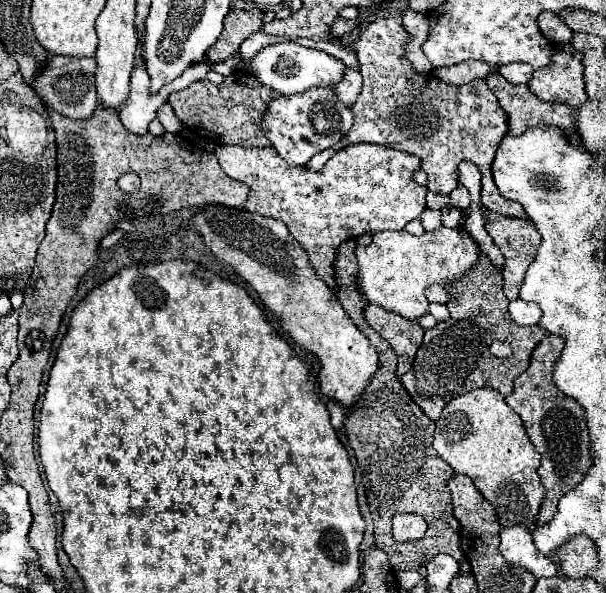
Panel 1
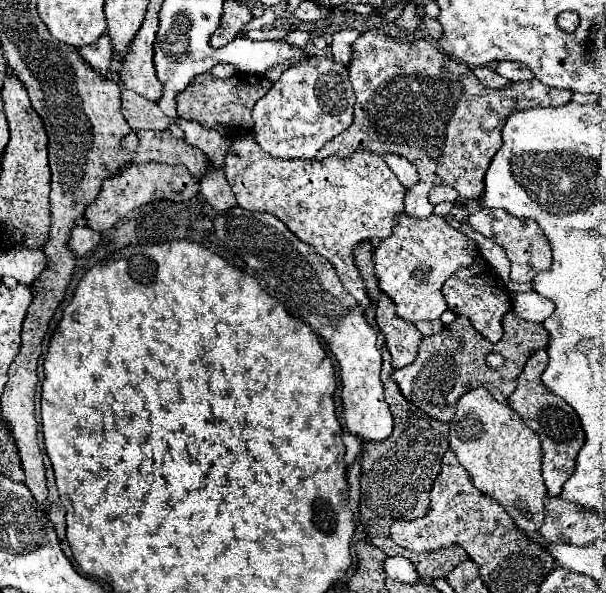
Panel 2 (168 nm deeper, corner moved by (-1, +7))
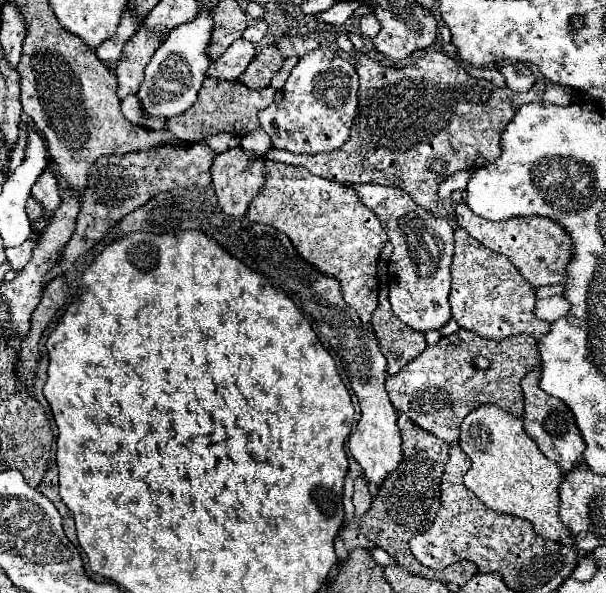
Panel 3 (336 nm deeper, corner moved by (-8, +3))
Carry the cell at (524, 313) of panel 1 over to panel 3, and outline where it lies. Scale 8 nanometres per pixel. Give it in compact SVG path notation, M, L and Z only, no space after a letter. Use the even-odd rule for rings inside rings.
M562 295L540 299L540 301L536 303L536 309L534 309L536 317L542 319L542 321L548 321L548 323L564 317L568 311L570 311L570 303L568 303Z

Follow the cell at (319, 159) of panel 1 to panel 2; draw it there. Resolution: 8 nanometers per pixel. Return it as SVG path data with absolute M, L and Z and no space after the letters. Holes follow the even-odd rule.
M369 29L353 43L353 59L349 65L349 81L355 91L355 119L345 133L333 137L325 143L325 149L317 151L315 159L325 159L329 155L347 157L355 149L369 149L377 155L399 153L407 157L419 171L421 179L409 189L405 197L405 213L415 219L427 219L431 215L431 203L427 195L433 185L451 185L461 197L477 201L485 191L485 173L497 149L501 147L501 129L513 111L525 111L529 107L559 107L571 101L571 89L551 89L537 79L509 83L503 91L489 89L473 77L473 71L443 53L429 39L413 39L407 35L393 37L381 29Z

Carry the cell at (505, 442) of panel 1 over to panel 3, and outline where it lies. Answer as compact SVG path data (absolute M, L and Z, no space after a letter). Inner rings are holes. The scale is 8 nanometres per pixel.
M482 405L482 407L474 409L462 421L460 429L462 429L460 447L472 459L472 467L466 473L466 487L476 497L480 497L482 503L486 503L490 509L494 509L498 513L508 513L508 515L516 515L520 519L528 519L532 523L534 531L544 539L560 541L570 535L570 531L564 527L564 523L558 517L558 509L560 509L558 485L562 483L562 471L554 461L544 457L540 453L538 445L524 433L520 417L514 417L494 405Z

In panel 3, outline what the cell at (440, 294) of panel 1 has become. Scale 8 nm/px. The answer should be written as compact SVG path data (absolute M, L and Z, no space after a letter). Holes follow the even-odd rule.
M454 227L454 261L450 305L452 315L460 327L478 333L480 337L500 341L510 335L526 333L540 339L550 331L548 321L540 321L534 315L536 307L536 287L524 281L512 261L482 247L474 237L470 237L462 227Z

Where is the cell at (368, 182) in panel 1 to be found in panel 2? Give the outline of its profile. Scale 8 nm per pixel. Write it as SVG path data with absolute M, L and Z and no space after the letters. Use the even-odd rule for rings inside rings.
M245 135L231 141L229 151L223 159L223 171L239 207L277 215L299 239L313 245L313 249L333 265L347 293L351 293L363 307L369 305L363 281L357 273L357 265L353 263L353 247L373 237L387 239L393 233L393 227L397 225L395 221L397 215L405 211L405 187L399 183L399 179L393 175L393 171L383 163L383 159L377 153L359 149L349 157L331 155L331 157L325 157L323 161L275 159L267 151L263 151L261 145L251 135Z

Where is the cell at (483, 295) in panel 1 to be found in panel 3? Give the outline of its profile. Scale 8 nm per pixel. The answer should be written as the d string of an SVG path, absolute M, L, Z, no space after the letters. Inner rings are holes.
M460 329L456 335L442 337L436 345L426 347L424 353L410 361L398 375L388 377L386 389L396 411L406 413L414 425L452 445L458 443L460 423L478 405L498 405L514 417L522 417L524 395L520 383L536 365L536 357L536 339L530 335L512 335L504 341L490 341ZM478 355L490 359L486 371L474 367L472 359Z

